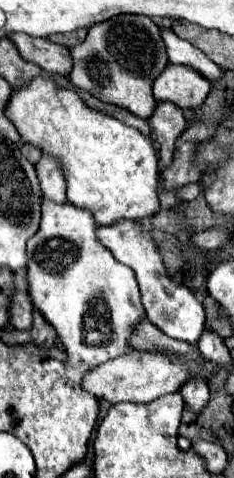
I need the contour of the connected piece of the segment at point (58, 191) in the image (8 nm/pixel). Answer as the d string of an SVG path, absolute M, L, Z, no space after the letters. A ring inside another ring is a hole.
M43 155L39 159L39 163L35 165L37 177L39 177L39 185L41 185L41 193L45 199L51 199L55 203L65 203L65 177L63 171L59 167L59 163L49 157Z

